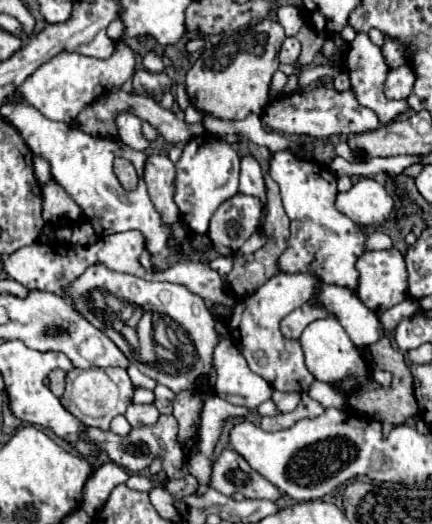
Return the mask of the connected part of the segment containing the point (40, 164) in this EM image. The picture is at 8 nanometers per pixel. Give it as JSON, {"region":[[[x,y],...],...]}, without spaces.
{"region":[[[34,156],[34,176],[36,176],[36,180],[38,180],[40,186],[44,186],[44,184],[48,184],[52,180],[52,176],[50,176],[50,164],[42,156]]]}

